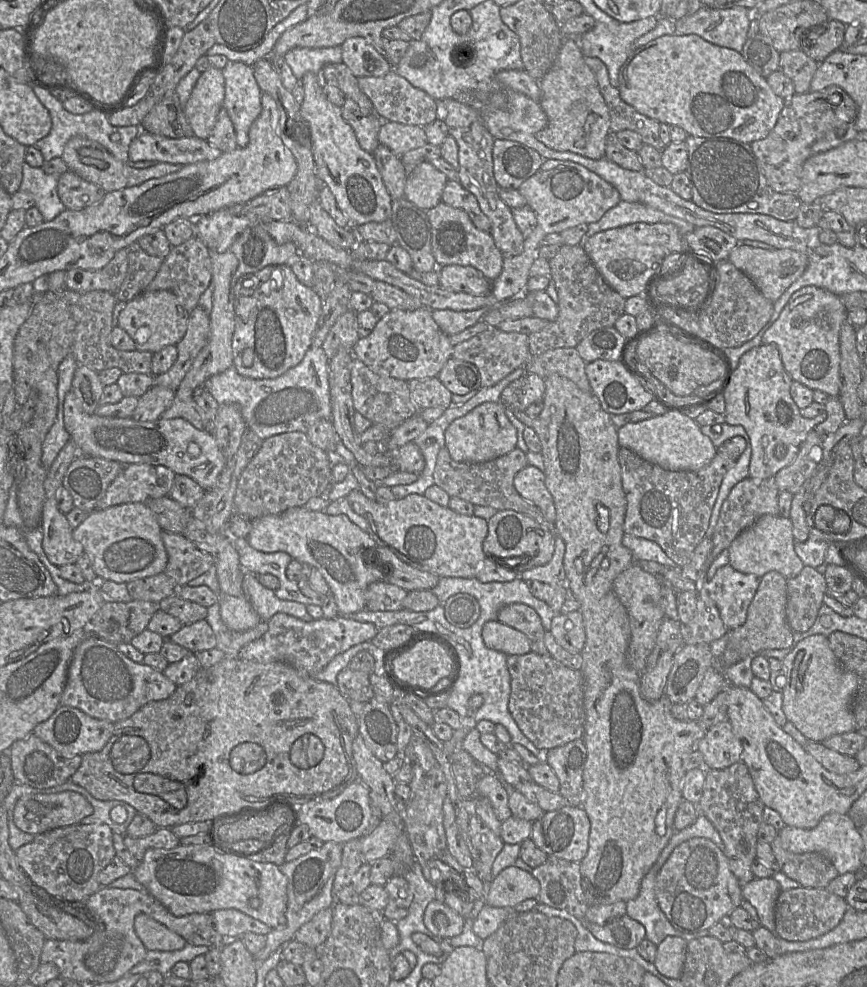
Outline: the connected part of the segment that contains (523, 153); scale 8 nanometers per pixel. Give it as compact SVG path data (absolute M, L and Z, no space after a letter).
M495 139L493 144L493 173L501 188L518 189L534 175L544 159L534 149L517 141Z

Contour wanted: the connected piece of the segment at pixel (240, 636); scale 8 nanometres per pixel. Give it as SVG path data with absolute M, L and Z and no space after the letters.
M218 602L207 608L206 621L215 634L216 647L228 657L237 657L242 647L262 637L268 628L267 622L261 620L256 627L245 632L230 630L221 619Z

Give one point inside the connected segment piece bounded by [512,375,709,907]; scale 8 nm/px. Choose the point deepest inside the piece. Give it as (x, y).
(633, 773)

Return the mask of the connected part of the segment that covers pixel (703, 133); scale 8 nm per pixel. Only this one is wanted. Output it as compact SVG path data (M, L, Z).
M696 34L664 35L632 48L619 71L618 89L624 102L659 123L681 127L696 137L728 137L748 144L769 135L784 106L784 99L773 92L741 53L712 44Z

